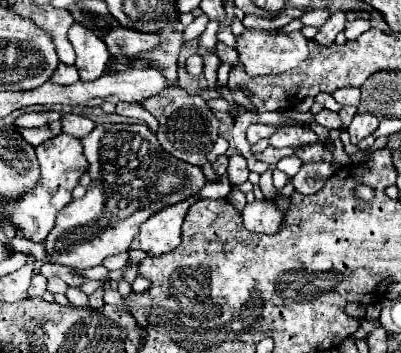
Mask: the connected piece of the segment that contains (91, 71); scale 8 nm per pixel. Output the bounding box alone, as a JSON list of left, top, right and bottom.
[69,22,111,80]

